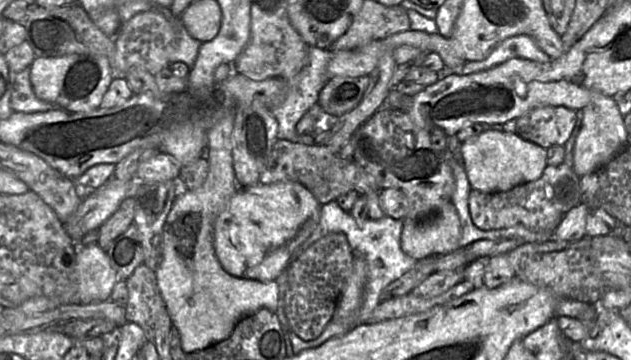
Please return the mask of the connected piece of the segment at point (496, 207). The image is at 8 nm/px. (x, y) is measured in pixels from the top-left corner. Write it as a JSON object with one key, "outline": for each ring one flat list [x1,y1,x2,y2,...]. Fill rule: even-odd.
{"outline":[[562,163,559,166,547,165,539,179,520,184,505,192,483,193,471,189,469,210,472,221,482,230,522,225,532,230,555,231,565,214,581,203,580,181,581,178,575,173,573,167]]}

